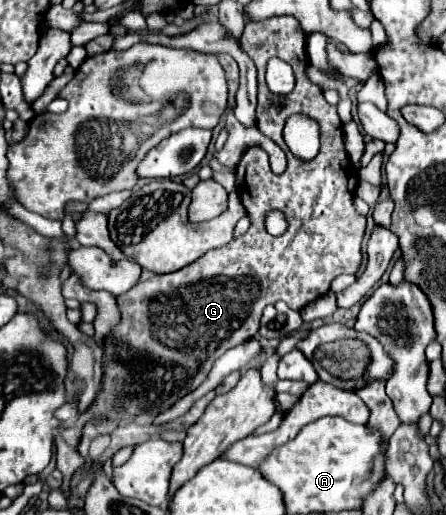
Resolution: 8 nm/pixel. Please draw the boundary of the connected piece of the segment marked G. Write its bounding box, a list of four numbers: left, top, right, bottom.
[56,16,366,499]

